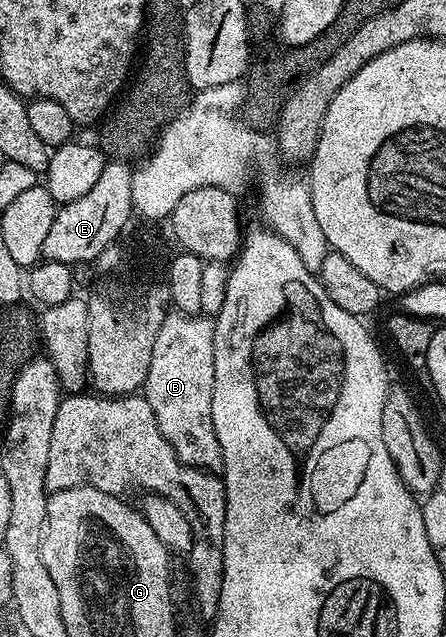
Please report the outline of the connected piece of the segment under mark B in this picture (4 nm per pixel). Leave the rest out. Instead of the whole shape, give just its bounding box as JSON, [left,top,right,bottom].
[142,312,221,471]

